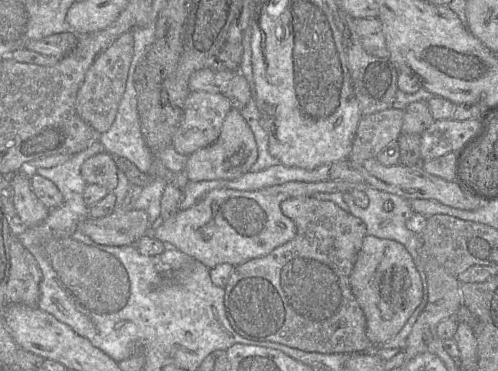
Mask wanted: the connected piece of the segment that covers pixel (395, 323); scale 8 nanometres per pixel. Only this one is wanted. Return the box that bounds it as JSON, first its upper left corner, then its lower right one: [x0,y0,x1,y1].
[350,234,423,345]

